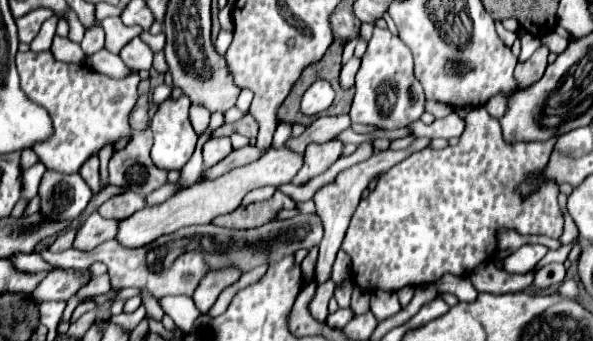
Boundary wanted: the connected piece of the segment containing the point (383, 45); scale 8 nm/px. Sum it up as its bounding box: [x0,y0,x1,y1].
[350,26,426,130]

